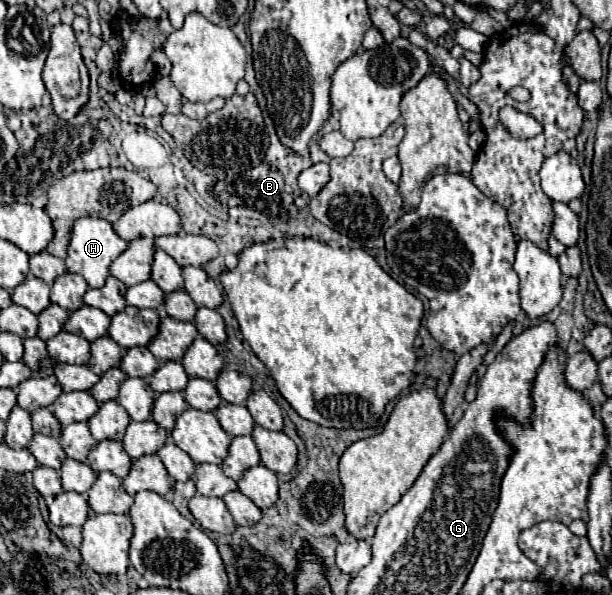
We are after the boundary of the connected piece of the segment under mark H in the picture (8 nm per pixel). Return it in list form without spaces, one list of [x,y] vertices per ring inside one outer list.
[[[95,216],[79,218],[79,220],[75,220],[75,226],[71,230],[71,244],[69,244],[69,252],[65,258],[67,270],[81,274],[91,288],[101,288],[105,284],[105,280],[109,278],[109,266],[121,252],[127,250],[127,246],[129,244],[115,234],[113,226],[107,220],[95,218]]]

